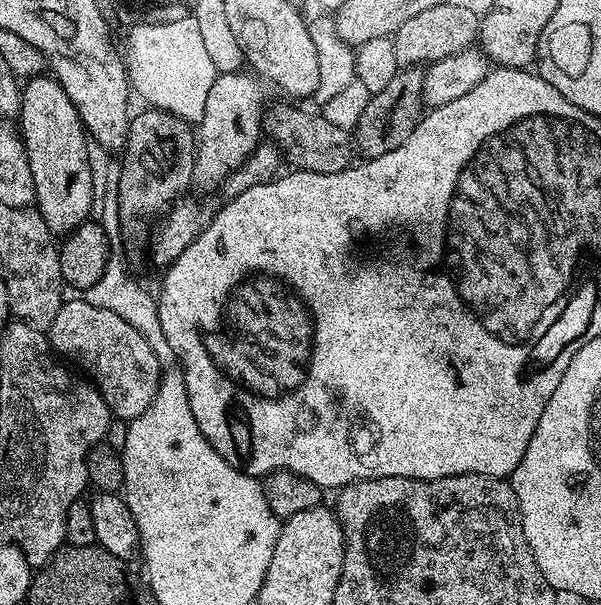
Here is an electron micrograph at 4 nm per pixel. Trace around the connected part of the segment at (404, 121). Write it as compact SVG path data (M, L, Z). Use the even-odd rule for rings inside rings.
M407 67L398 70L382 92L370 94L361 114L356 116L357 128L352 128L351 134L358 152L361 151L366 160L379 157L383 153L391 153L399 145L411 137L415 125L423 114L421 94L425 72L421 67Z

